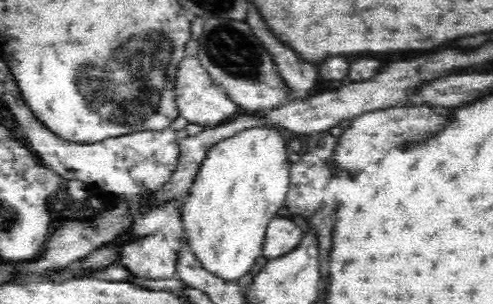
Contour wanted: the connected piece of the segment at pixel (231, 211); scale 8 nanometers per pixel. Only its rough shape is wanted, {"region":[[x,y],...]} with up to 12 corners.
{"region":[[276,127],[207,151],[180,205],[206,271],[236,282],[263,255],[290,161]]}

